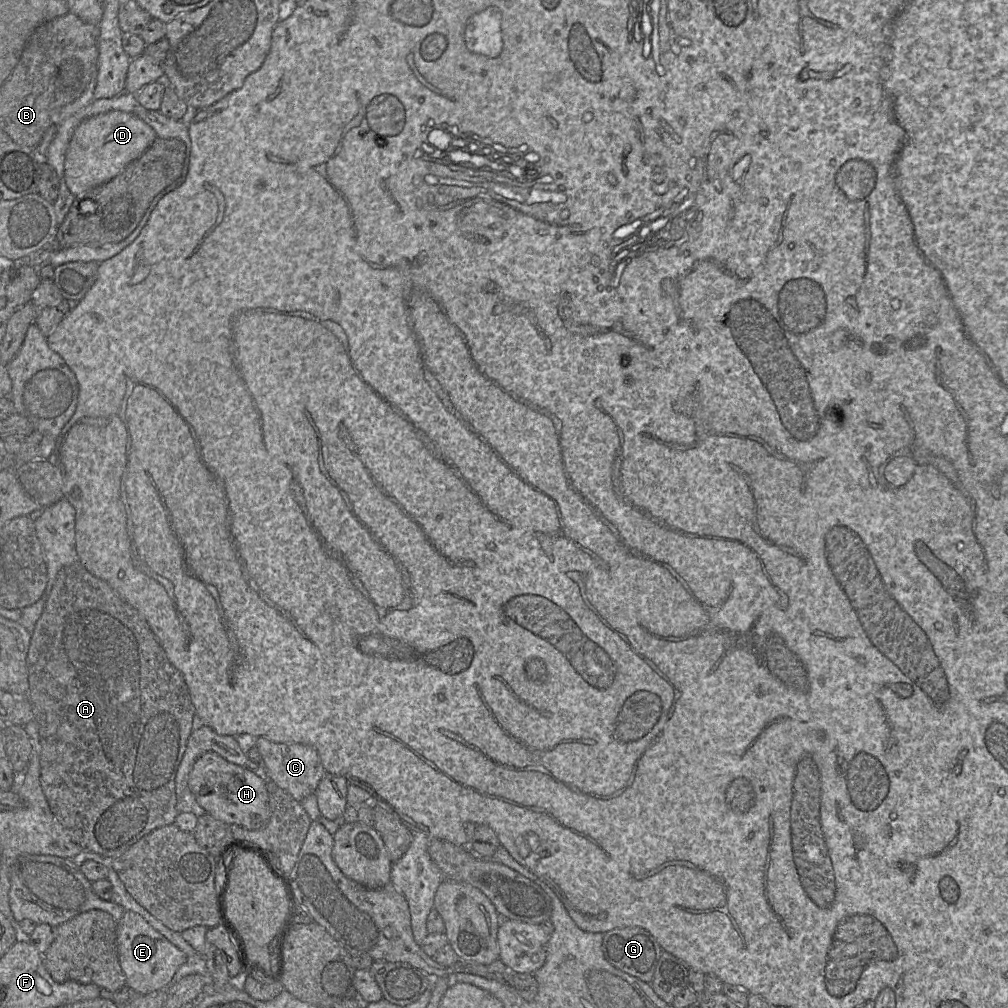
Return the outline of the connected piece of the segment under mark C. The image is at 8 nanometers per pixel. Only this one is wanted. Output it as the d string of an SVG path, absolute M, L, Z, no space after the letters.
M258 737L255 747L261 756L263 775L267 781L288 792L298 802L310 794L315 794L325 770L313 747L300 743L277 743L265 737Z

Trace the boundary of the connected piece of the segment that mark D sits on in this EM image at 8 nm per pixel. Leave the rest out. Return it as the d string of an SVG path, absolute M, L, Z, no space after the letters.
M113 110L84 120L76 128L66 153L64 179L68 189L76 196L112 180L156 138L151 126L127 112Z

